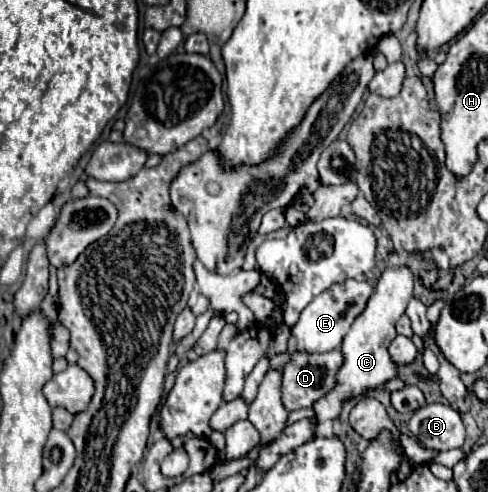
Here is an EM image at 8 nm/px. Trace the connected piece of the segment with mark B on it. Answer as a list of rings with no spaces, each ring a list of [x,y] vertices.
[[[443,403],[419,407],[409,419],[409,429],[421,445],[437,451],[461,447],[465,439],[465,425],[459,413]]]

